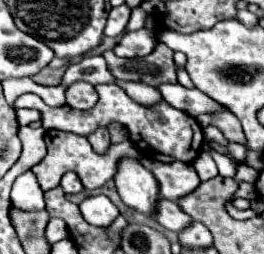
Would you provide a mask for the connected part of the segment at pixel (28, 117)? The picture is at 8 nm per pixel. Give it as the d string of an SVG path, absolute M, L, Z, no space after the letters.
M19 109L17 121L19 121L19 125L29 125L33 121L41 121L41 113L35 109Z

